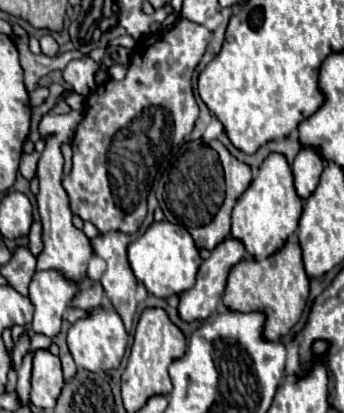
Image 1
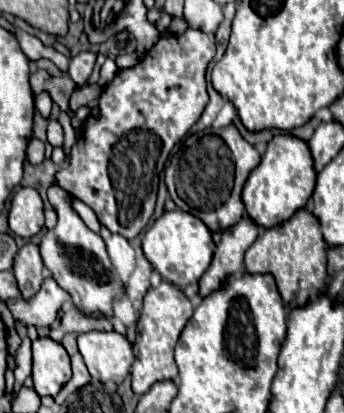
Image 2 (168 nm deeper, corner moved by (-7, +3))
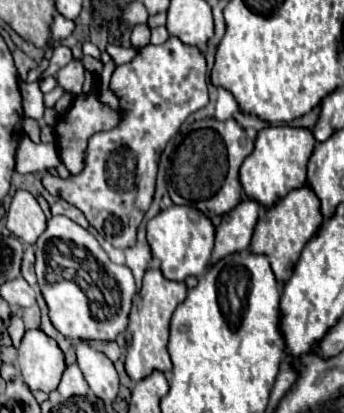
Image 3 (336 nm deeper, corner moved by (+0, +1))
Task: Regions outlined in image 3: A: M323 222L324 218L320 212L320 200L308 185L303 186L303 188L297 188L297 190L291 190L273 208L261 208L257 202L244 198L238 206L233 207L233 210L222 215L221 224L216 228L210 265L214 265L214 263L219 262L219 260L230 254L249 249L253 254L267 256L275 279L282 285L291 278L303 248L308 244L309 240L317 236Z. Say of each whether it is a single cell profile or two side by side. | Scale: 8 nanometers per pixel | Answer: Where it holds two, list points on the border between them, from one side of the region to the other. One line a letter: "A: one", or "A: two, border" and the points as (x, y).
A: two, border (261, 208), (257, 215), (257, 221), (253, 228), (248, 248)

